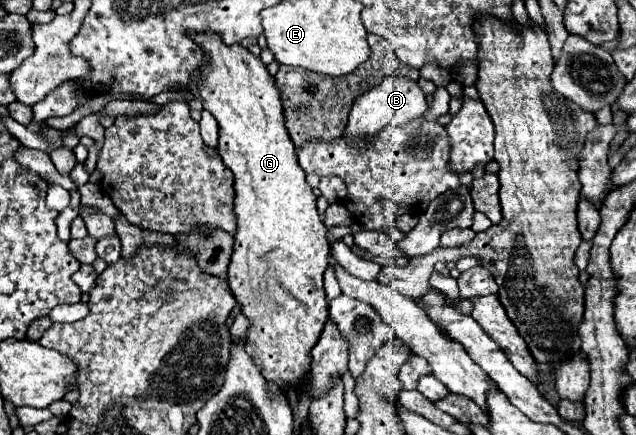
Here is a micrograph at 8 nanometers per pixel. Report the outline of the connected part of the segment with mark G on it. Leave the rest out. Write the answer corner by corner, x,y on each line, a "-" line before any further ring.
200,33
196,37
196,43
204,49
206,57
208,57
208,65
204,69
204,75
200,79
200,87
198,87
198,99
202,101
204,109
208,109
218,125
220,125
220,141
218,141
218,153
224,161
224,165
234,173
234,215
238,221
236,227
236,235
234,235
234,251
230,257
230,265
228,265
228,283
230,289
240,305
240,311
246,315
246,319
250,321
250,331
248,331
248,339
246,339
246,353
254,359
256,367
262,371
262,375
268,381
274,381
282,387
282,391
286,393
290,387
296,387
300,383
300,379
310,371
310,349
316,345
324,323
328,321
328,301
326,301
326,293
324,293
324,271
330,265
330,243
328,243
328,235
326,235
326,227
320,219
320,213
316,211
316,197
312,193
312,187
306,183
306,173
300,167
300,163
296,161
296,151
294,151
294,143
284,127
284,115
282,115
282,103
280,103
280,91
274,85
274,77
270,77
266,65
254,57
248,49
244,49
242,45
224,45
220,41
218,35
212,33

